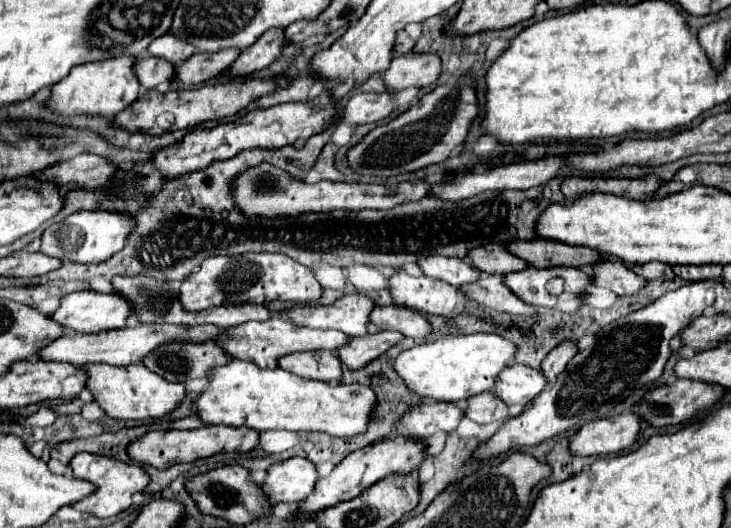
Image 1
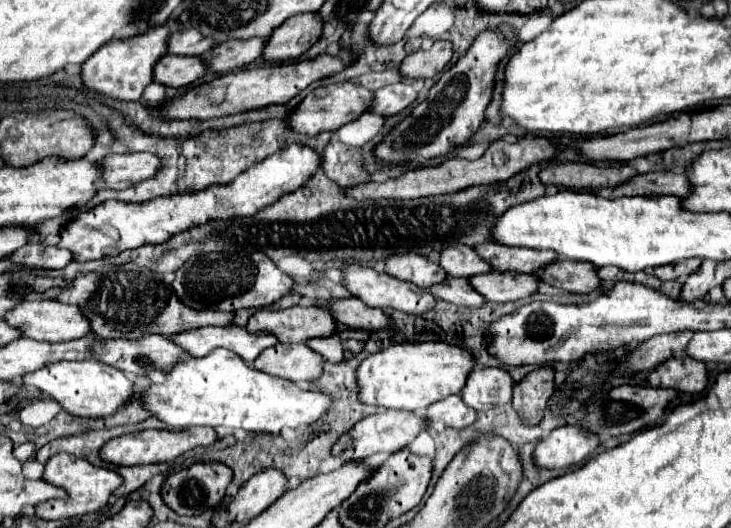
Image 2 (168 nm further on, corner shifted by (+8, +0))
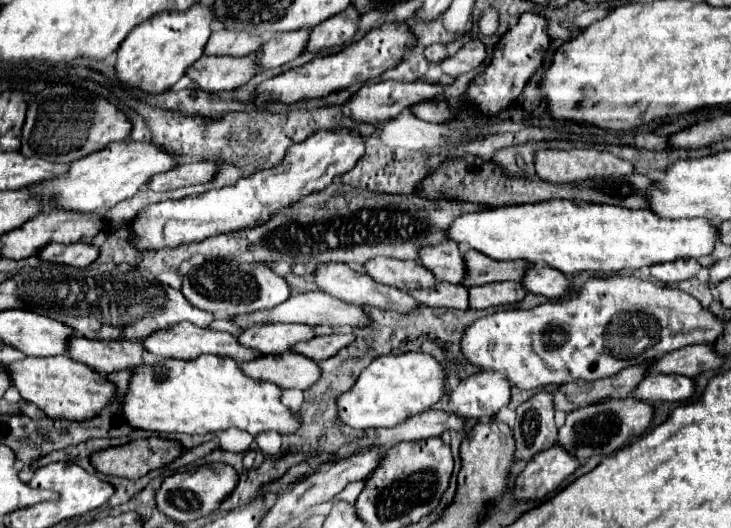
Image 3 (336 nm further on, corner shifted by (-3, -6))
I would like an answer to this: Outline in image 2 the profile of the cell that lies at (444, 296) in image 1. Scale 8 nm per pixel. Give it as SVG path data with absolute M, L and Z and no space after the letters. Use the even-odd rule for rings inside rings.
M351 264L345 268L347 290L373 308L393 308L405 314L423 314L425 300L417 296L417 286L411 282L393 278L385 272L377 272L369 266Z

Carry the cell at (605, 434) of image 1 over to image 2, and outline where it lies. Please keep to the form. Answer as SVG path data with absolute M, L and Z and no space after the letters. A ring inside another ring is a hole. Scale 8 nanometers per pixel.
M583 426L555 428L535 448L535 462L543 468L563 468L585 460L601 444L599 436Z

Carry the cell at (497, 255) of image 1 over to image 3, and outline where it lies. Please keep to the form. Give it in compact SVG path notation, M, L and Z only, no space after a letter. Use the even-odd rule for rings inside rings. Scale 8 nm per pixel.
M442 242L442 244L430 244L420 248L420 264L428 268L438 282L450 282L458 284L464 274L464 258L458 250L456 242Z

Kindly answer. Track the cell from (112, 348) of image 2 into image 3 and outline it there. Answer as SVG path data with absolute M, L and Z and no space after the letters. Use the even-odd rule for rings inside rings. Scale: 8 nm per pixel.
M74 334L68 342L68 356L94 368L100 374L110 374L114 370L138 368L142 364L144 348L138 340L90 340Z

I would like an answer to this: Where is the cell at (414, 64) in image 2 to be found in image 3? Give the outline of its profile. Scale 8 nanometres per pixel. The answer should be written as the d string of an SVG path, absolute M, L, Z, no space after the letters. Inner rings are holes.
M468 40L464 48L460 48L454 56L446 58L440 62L442 72L450 76L460 76L466 74L474 68L478 68L486 60L486 46L480 40Z

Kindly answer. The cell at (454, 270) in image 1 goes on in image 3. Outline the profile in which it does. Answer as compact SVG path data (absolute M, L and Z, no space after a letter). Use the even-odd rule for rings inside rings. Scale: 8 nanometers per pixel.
M372 258L368 264L364 264L364 272L386 286L392 284L406 284L408 288L402 290L414 290L414 288L432 288L436 284L436 278L432 272L428 272L424 266L420 266L414 260L394 260L394 258Z

